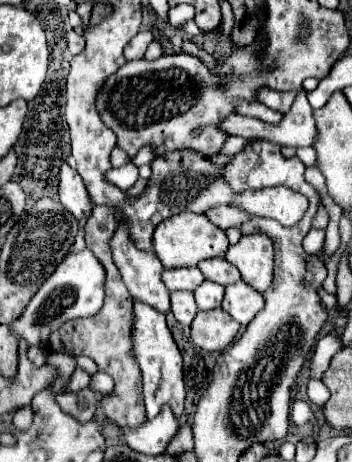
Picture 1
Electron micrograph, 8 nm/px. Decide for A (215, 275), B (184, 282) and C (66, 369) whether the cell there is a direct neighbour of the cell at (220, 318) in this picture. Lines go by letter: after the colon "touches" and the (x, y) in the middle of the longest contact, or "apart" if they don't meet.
A: apart
B: apart
C: apart

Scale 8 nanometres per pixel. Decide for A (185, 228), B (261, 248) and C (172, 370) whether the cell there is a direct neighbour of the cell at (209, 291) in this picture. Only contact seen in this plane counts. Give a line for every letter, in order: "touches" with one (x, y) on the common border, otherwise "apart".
A: apart
B: apart
C: apart

